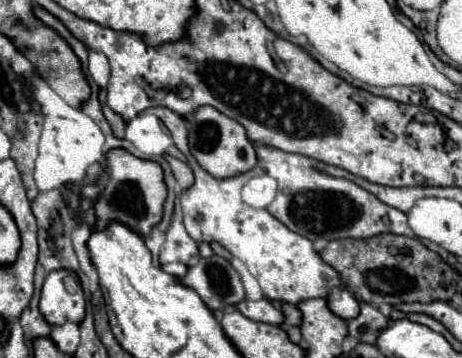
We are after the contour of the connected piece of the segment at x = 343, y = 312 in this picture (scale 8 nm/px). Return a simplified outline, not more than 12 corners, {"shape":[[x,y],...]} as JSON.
{"shape":[[349,290],[327,296],[329,308],[343,320],[359,314],[359,302]]}

